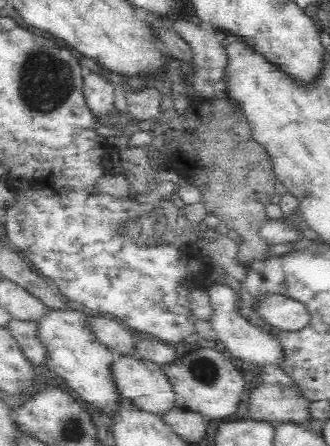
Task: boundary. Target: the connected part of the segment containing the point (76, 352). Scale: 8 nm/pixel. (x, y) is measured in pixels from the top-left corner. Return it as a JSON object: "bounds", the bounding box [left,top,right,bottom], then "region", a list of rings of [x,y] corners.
{"bounds":[36,305,120,415],"region":[[[68,305],[64,308],[46,308],[37,320],[36,338],[45,348],[48,368],[62,377],[77,398],[111,415],[115,402],[120,399],[109,376],[109,364],[113,356],[110,349],[96,338],[88,316]]]}

